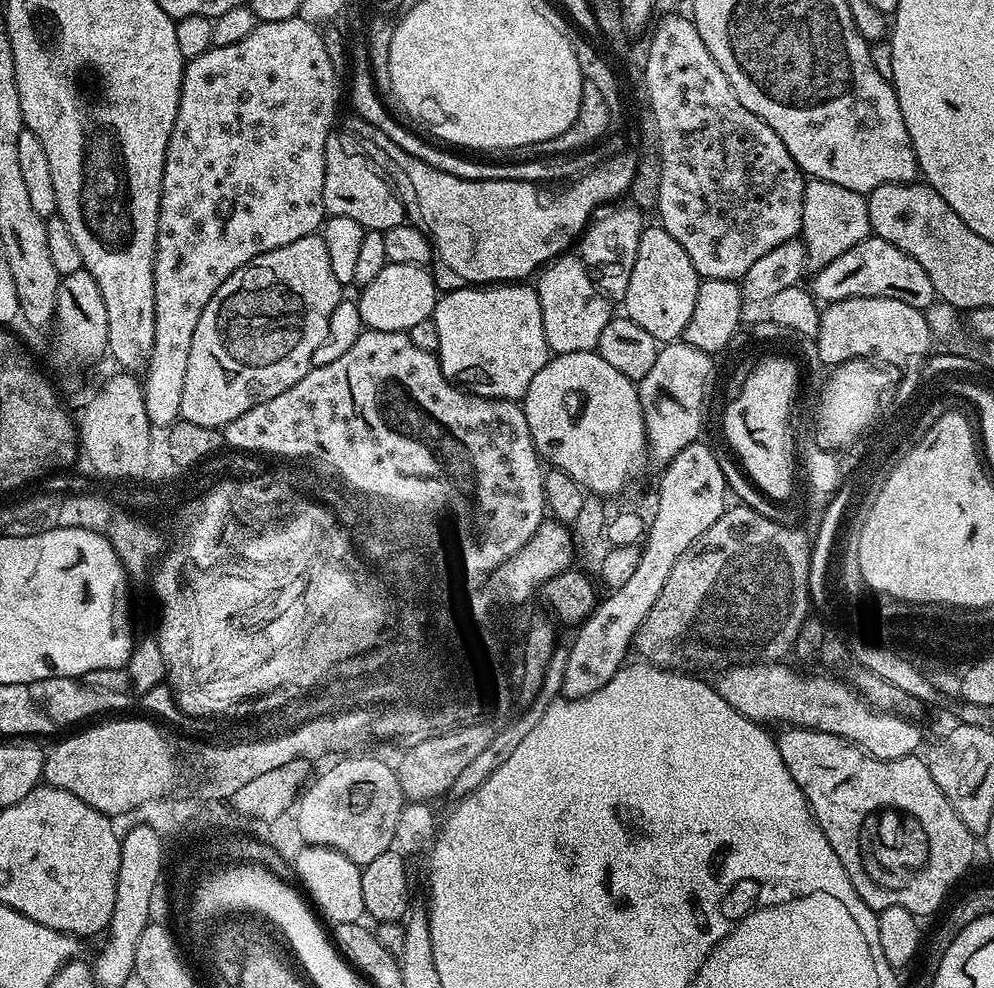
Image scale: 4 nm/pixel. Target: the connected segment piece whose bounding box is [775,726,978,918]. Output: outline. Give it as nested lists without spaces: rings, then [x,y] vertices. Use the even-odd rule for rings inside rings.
[[[784,726],[779,731],[780,736],[778,732],[775,737],[778,754],[782,754],[782,762],[786,762],[786,770],[790,770],[794,782],[798,782],[802,794],[808,799],[808,805],[812,808],[812,814],[816,817],[822,834],[826,834],[826,842],[830,842],[830,846],[834,846],[834,854],[838,854],[838,862],[842,862],[858,898],[862,898],[862,902],[866,902],[866,906],[870,906],[873,910],[879,910],[886,906],[906,906],[906,910],[913,912],[917,918],[925,918],[924,916],[930,915],[931,912],[938,911],[937,913],[939,913],[945,907],[944,899],[947,898],[948,891],[963,878],[964,871],[971,866],[976,852],[978,856],[978,840],[968,829],[966,822],[962,822],[962,818],[958,818],[954,806],[950,806],[950,802],[938,786],[938,782],[934,782],[927,763],[921,757],[919,760],[919,755],[916,754],[903,756],[897,760],[879,760],[868,755],[864,749],[859,748],[851,740],[842,738],[838,734],[830,734],[813,728]]]

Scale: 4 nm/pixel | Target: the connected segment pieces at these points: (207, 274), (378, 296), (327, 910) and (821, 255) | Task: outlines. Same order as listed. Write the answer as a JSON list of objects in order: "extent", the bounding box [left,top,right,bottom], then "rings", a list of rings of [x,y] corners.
[{"extent":[142,14,338,430],"rings":[[[298,14],[282,22],[257,23],[255,30],[246,34],[242,42],[234,42],[234,46],[211,47],[198,58],[185,63],[178,114],[174,130],[170,134],[170,142],[166,146],[162,170],[162,194],[154,258],[154,346],[142,372],[142,399],[149,425],[157,424],[164,430],[175,424],[180,415],[182,386],[186,386],[186,362],[190,359],[190,342],[194,342],[194,326],[198,326],[198,318],[202,318],[202,310],[206,310],[206,302],[210,302],[218,286],[222,286],[222,282],[226,282],[226,278],[230,278],[234,270],[258,258],[258,254],[269,252],[278,246],[290,246],[290,242],[298,242],[298,238],[313,235],[323,225],[326,219],[322,198],[322,186],[326,178],[326,138],[334,132],[332,119],[336,116],[336,83],[338,77],[323,46],[321,29],[306,22]]]},{"extent":[358,263,438,332],"rings":[[[388,263],[382,274],[374,278],[374,282],[363,285],[359,289],[358,303],[365,329],[408,332],[410,326],[429,319],[436,311],[438,291],[436,292],[436,284],[428,271],[427,267]]]},{"extent":[296,846,365,926],"rings":[[[304,846],[296,856],[296,872],[304,883],[303,891],[310,897],[319,915],[325,921],[328,919],[332,926],[354,924],[365,915],[360,870],[361,865],[355,864],[346,854],[327,846]]]},{"extent":[800,179,872,269],"rings":[[[809,179],[804,186],[802,226],[800,236],[804,241],[804,254],[813,269],[825,268],[838,254],[846,254],[850,246],[858,246],[872,232],[868,201],[861,193],[846,190],[834,182]]]}]

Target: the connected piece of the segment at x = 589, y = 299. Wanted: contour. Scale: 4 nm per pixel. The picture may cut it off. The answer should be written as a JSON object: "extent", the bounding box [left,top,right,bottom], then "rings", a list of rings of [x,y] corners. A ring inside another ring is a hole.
{"extent":[534,254,614,356],"rings":[[[565,254],[551,261],[539,276],[540,281],[535,281],[534,287],[542,306],[542,326],[546,330],[549,353],[561,356],[593,351],[598,338],[602,338],[602,330],[606,330],[606,322],[614,315],[608,297],[598,294],[593,273],[579,255]]]}

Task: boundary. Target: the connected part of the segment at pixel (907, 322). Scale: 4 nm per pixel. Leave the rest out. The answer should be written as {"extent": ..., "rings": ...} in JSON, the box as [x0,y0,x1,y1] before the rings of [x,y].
{"extent":[814,298,933,366],"rings":[[[846,298],[829,304],[820,313],[820,329],[814,338],[821,362],[829,366],[865,357],[888,366],[903,365],[915,361],[915,356],[927,357],[933,351],[932,343],[927,315],[919,308],[906,306],[906,302],[898,302],[898,298]]]}

